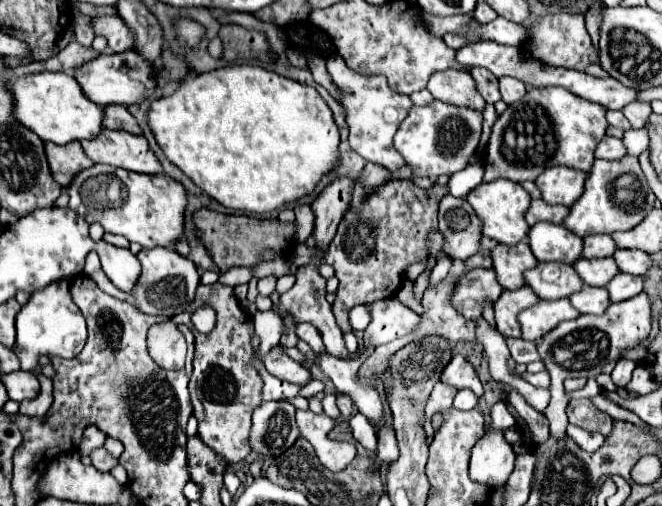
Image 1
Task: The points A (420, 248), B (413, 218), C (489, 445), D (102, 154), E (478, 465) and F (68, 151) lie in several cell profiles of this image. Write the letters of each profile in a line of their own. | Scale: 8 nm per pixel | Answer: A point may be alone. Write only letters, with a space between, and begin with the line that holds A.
A B
C E
D
F

